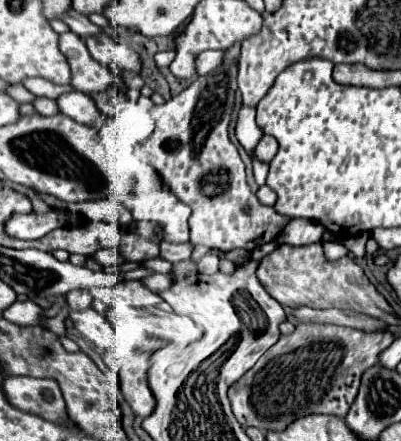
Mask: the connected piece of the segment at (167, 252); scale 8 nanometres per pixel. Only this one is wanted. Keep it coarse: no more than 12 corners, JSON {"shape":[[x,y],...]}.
{"shape":[[160,244],[160,258],[170,264],[188,260],[192,244],[188,246]]}

